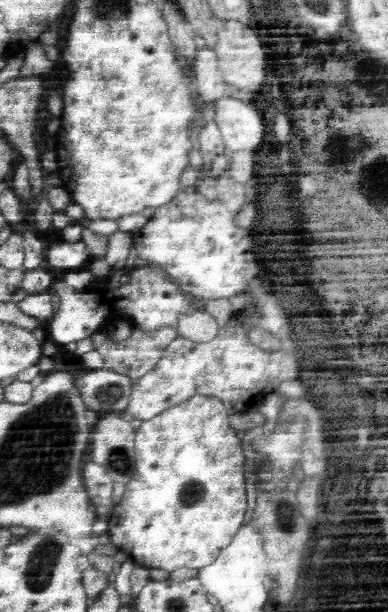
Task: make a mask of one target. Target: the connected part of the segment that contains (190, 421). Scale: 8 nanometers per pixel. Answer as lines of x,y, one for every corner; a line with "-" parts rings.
193,395
190,399
177,403
174,407
169,407
161,411
158,415
144,420
141,427
135,431
134,454
136,454
136,471
132,479
126,483
126,491
122,500
115,504
108,521
108,528
105,534
105,540
111,542
119,550
127,553
135,562
135,565
144,566
146,569
160,568
172,572
181,567
194,568
199,570
206,567
216,559
223,547
228,545
229,539
238,531
238,527
244,523
247,506
247,490
245,478
245,455
240,439
236,436
236,431
230,422
228,422
227,409
225,405
212,396

